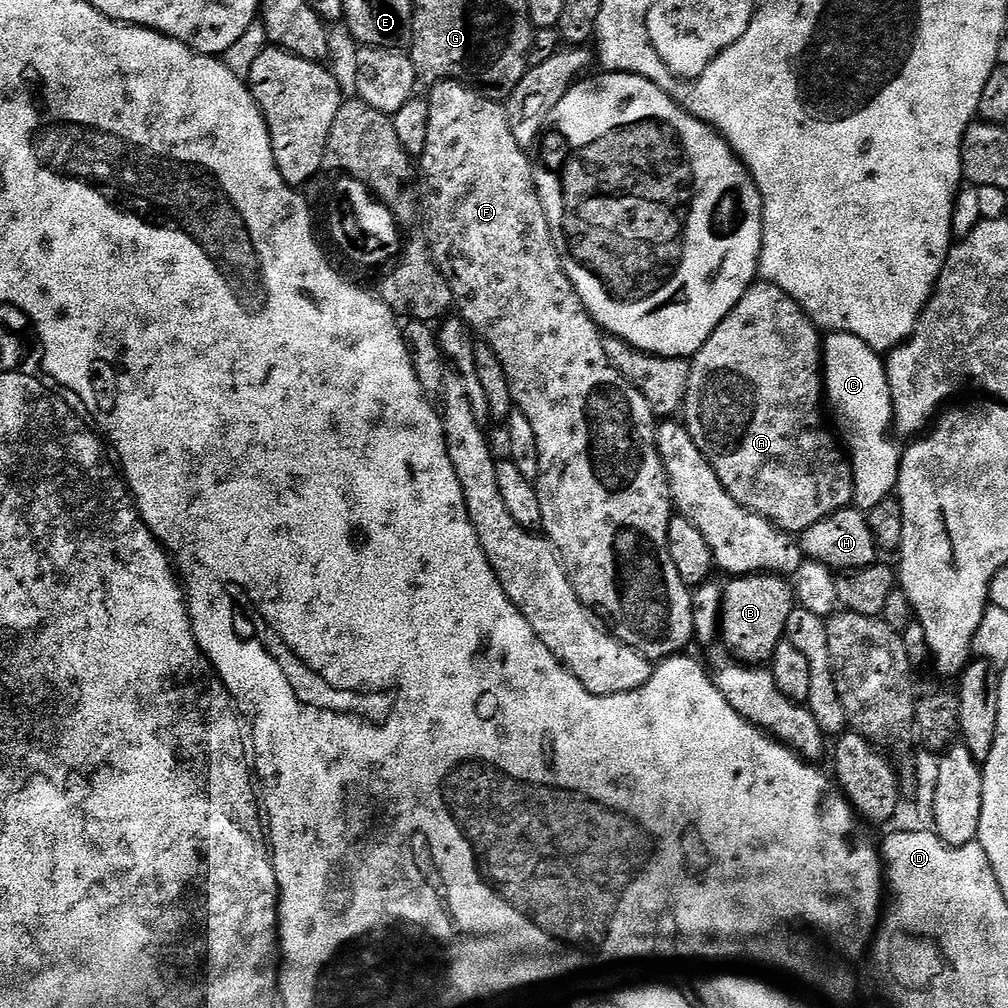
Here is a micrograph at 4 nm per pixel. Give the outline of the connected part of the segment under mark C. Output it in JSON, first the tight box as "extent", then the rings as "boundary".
{"extent":[822,333,902,514],"boundary":[[[827,333],[822,347],[826,404],[836,415],[839,435],[850,457],[855,507],[867,514],[871,508],[878,506],[878,502],[889,499],[895,493],[900,480],[902,448],[896,445],[897,437],[894,435],[894,402],[888,369],[881,353],[866,346],[862,338],[854,338],[854,334]]]}

